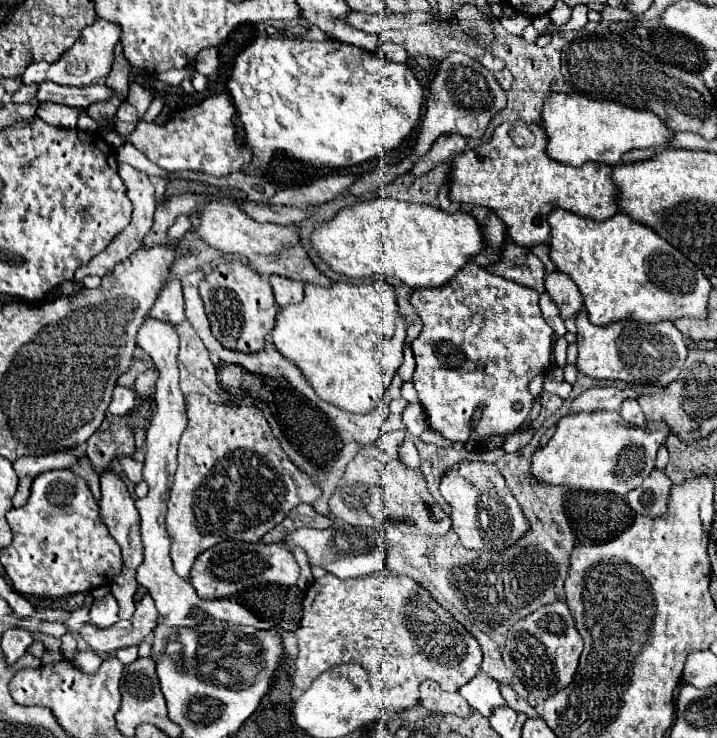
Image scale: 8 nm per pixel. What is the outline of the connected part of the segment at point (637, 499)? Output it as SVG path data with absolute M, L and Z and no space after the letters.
M652 469L644 483L628 493L628 505L642 515L664 515L670 487L672 481L668 479L668 475L664 475L664 471L660 469Z

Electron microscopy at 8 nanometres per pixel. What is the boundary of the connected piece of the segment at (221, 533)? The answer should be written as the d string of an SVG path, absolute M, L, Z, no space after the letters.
M188 395L188 427L182 433L178 447L178 469L168 501L166 527L172 541L172 561L180 579L190 577L190 567L196 557L220 541L250 541L260 543L262 537L272 531L286 515L300 503L314 503L320 497L322 487L300 467L292 465L288 455L282 451L272 429L254 405L218 405L204 395Z

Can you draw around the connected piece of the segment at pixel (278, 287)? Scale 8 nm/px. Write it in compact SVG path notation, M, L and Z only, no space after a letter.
M270 275L270 285L274 289L274 297L280 307L286 307L290 303L300 303L300 299L304 299L302 281L294 281L282 275Z

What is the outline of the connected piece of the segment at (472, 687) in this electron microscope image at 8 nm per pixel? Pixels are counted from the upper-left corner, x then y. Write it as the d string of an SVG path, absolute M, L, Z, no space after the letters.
M478 673L472 681L468 681L464 687L458 689L458 693L470 703L474 711L478 711L484 717L490 717L494 707L506 705L498 691L498 681L488 677L486 673Z

